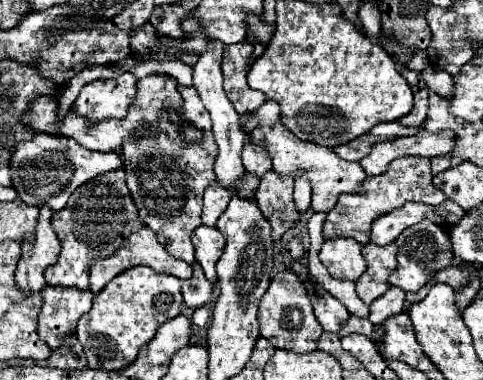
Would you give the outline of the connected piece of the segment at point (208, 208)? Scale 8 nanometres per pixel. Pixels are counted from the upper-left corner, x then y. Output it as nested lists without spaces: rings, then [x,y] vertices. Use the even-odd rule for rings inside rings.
[[[213,182],[213,184],[205,190],[205,196],[203,196],[203,216],[201,216],[203,224],[215,226],[217,218],[225,212],[229,198],[231,198],[231,194],[225,192],[223,186],[219,186],[217,182]]]

